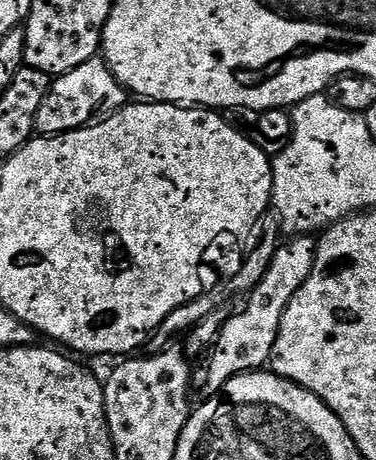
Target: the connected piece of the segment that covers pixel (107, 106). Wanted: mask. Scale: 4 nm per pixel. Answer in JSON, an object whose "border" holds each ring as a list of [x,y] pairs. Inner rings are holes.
{"border":[[[95,57],[84,61],[84,65],[76,65],[76,69],[57,76],[51,82],[44,105],[40,105],[40,113],[36,113],[34,130],[42,137],[79,131],[97,116],[94,115],[97,111],[102,111],[103,116],[114,115],[127,103],[126,88],[116,79],[106,60]]]}

